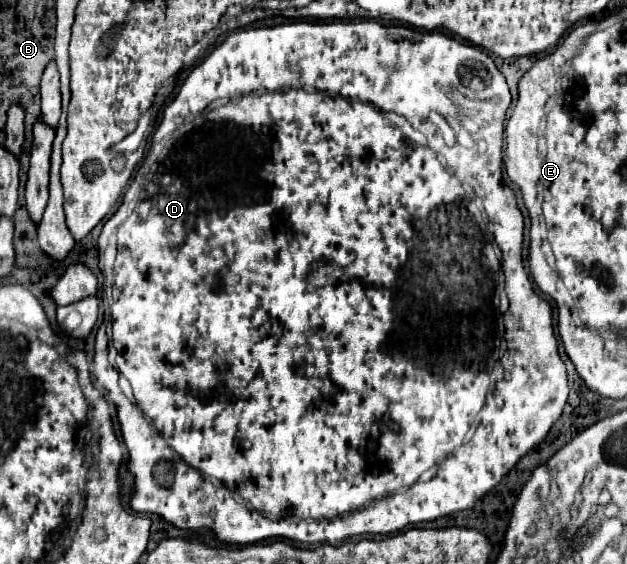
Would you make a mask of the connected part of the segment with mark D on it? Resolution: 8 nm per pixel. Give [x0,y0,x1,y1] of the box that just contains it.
[92,20,568,546]

